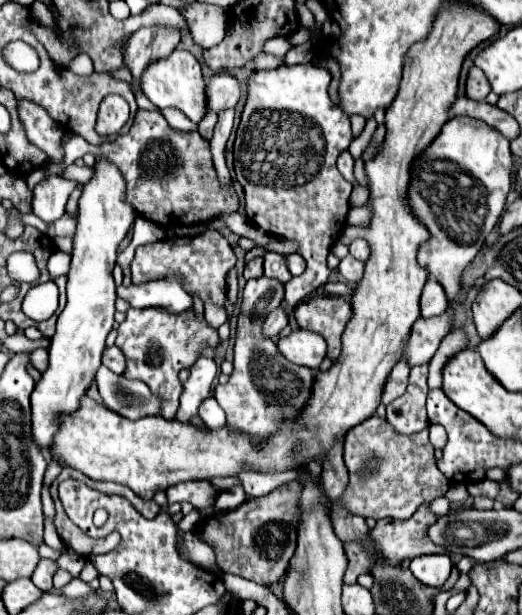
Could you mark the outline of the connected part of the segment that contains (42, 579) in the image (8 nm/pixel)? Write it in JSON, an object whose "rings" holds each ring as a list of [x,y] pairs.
{"rings":[[[40,560],[34,574],[30,576],[30,580],[42,590],[42,592],[48,592],[52,590],[52,576],[54,572],[58,570],[58,564],[54,560]]]}

